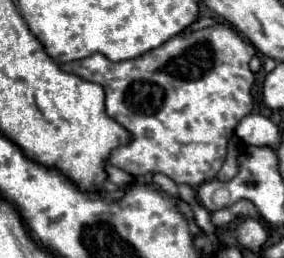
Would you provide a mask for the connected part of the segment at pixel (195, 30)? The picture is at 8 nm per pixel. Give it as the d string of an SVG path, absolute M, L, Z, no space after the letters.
M199 17L185 31L171 37L161 47L139 55L137 59L113 63L105 55L95 53L87 59L71 61L61 67L87 81L99 83L105 89L107 115L133 135L133 141L129 145L117 147L111 153L109 163L113 167L119 167L135 177L143 177L147 173L163 173L177 185L187 183L191 187L197 187L203 181L215 179L227 157L227 143L235 133L237 123L253 109L251 85L255 81L255 75L249 69L253 55L255 47L245 43L229 23Z

